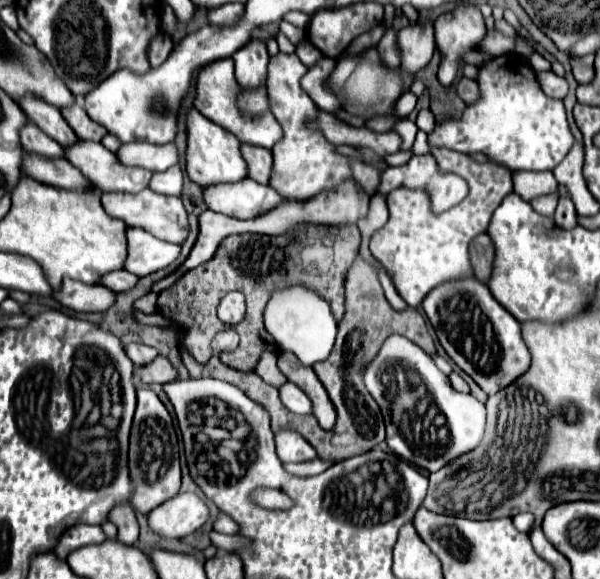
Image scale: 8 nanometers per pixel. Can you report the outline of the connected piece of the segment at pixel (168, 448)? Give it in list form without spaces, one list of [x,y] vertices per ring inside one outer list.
[[[138,389],[138,405],[132,423],[132,437],[130,437],[130,477],[134,477],[134,501],[132,505],[142,511],[150,513],[162,501],[174,497],[180,489],[180,453],[178,453],[178,437],[172,423],[172,417],[164,403],[152,389]]]

